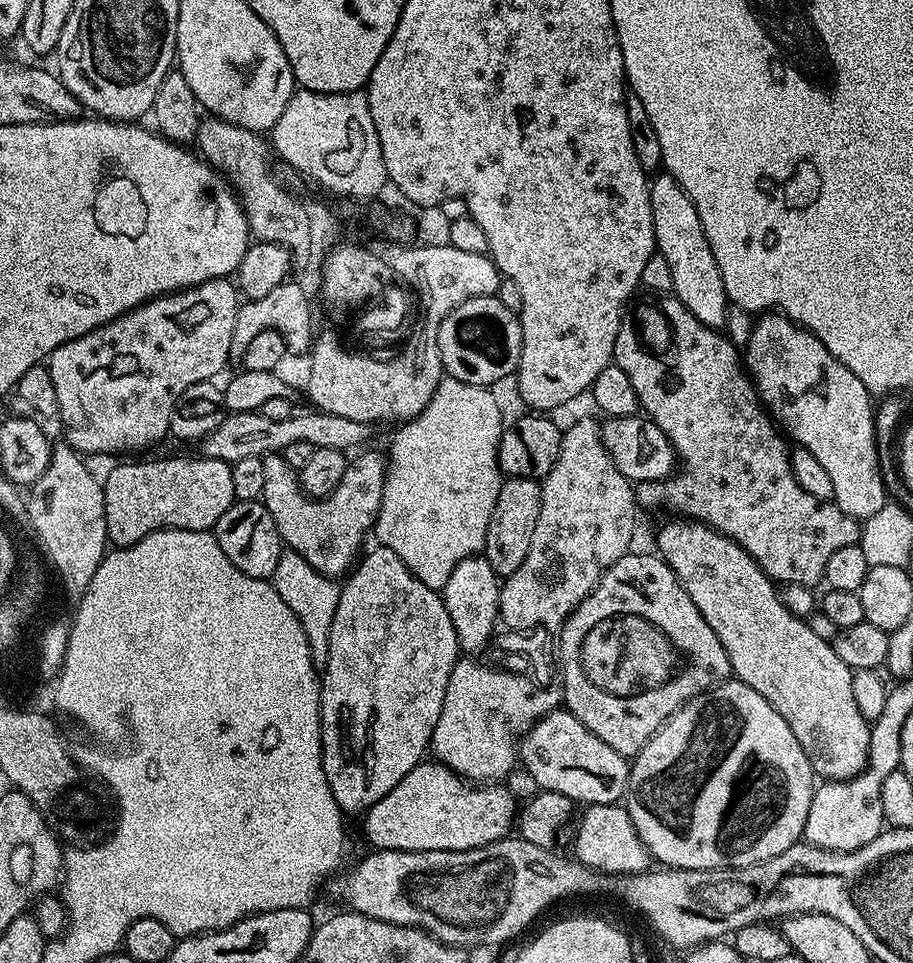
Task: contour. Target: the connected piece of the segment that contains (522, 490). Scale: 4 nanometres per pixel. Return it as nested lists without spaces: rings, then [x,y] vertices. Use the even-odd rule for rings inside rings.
[[[509,476],[500,485],[498,502],[494,502],[494,514],[490,514],[490,526],[486,526],[482,555],[501,578],[514,574],[514,570],[522,566],[526,554],[530,554],[530,542],[534,538],[534,526],[538,526],[538,514],[542,506],[541,487],[541,481],[521,476]]]

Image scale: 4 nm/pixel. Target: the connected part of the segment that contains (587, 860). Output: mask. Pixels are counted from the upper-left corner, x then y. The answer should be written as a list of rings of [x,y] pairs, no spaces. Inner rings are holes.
[[[619,803],[590,804],[575,821],[576,837],[572,840],[571,855],[579,864],[585,864],[596,872],[605,874],[631,874],[647,872],[650,868],[650,857],[642,838],[630,822],[630,814]]]

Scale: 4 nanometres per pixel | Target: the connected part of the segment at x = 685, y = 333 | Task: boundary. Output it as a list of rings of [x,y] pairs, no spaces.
[[[660,294],[648,299],[652,300],[644,300],[641,304],[633,303],[625,311],[622,322],[618,326],[618,338],[614,342],[614,363],[622,370],[626,370],[626,378],[630,378],[630,382],[634,385],[634,394],[638,394],[638,402],[643,415],[654,421],[662,430],[662,434],[666,434],[666,438],[671,442],[673,450],[676,451],[679,468],[667,480],[646,480],[637,483],[634,488],[637,505],[641,509],[669,508],[672,511],[669,513],[699,520],[700,523],[707,524],[726,538],[738,542],[738,546],[742,546],[742,550],[746,550],[746,554],[750,554],[750,558],[754,558],[754,562],[758,562],[758,566],[765,574],[771,576],[773,581],[781,585],[801,584],[815,589],[816,583],[819,585],[823,581],[826,562],[830,562],[830,557],[836,551],[842,550],[842,546],[850,546],[859,541],[862,531],[861,521],[843,512],[832,500],[814,498],[814,494],[806,494],[806,490],[798,486],[794,478],[794,470],[790,466],[789,445],[784,445],[785,437],[778,431],[771,415],[766,411],[760,397],[756,395],[755,387],[742,363],[742,356],[737,345],[733,344],[723,331],[708,328],[702,322],[698,322],[698,318],[694,318],[694,314],[690,314],[690,310],[686,310],[686,306],[682,306],[682,302],[675,296]]]

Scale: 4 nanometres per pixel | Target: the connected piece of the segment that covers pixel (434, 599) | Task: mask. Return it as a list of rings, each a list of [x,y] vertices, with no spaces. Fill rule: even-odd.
[[[379,546],[373,548],[373,552],[365,551],[359,557],[358,563],[343,581],[337,610],[334,611],[334,620],[330,625],[329,654],[320,676],[320,737],[326,782],[330,782],[334,802],[344,814],[367,812],[374,806],[374,802],[386,798],[386,794],[390,794],[390,790],[394,790],[394,786],[398,786],[398,782],[402,782],[402,778],[406,778],[406,774],[410,774],[410,770],[414,770],[414,766],[425,759],[432,742],[434,726],[438,726],[438,718],[442,714],[442,702],[446,698],[448,679],[461,655],[460,643],[454,634],[454,622],[450,622],[450,614],[446,614],[443,595],[437,589],[426,586],[426,582],[418,582],[418,578],[410,574],[406,562],[402,562],[402,558],[394,554],[394,550]]]

